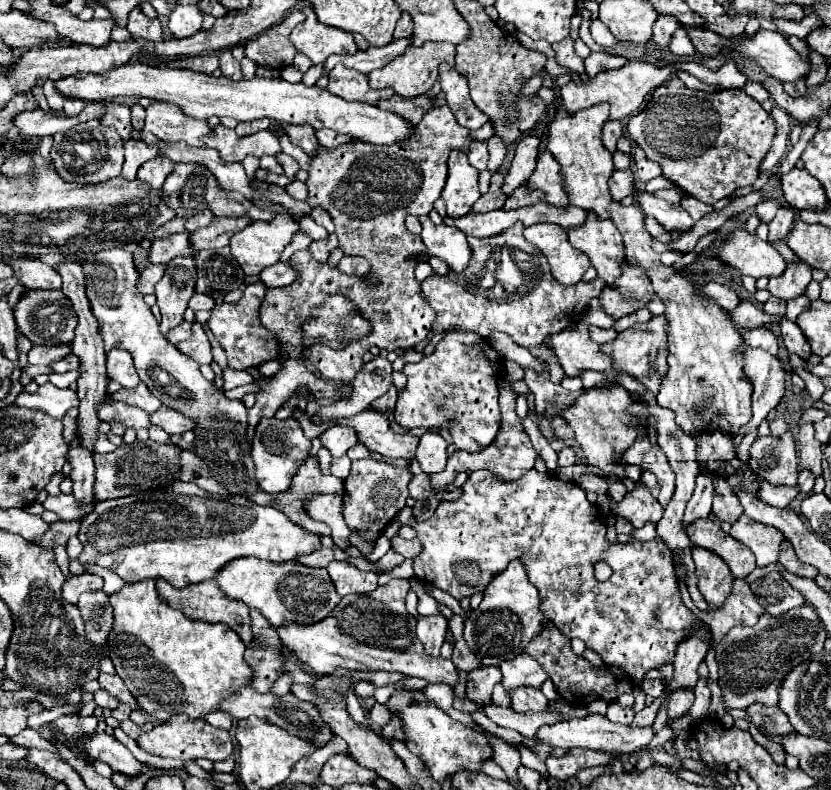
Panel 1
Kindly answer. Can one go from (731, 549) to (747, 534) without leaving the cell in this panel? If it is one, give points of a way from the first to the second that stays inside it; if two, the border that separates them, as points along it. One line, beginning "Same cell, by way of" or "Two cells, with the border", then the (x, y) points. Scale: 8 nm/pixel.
Two cells, with the border (728, 534), (734, 540), (738, 540), (738, 542), (747, 546), (754, 553), (757, 566)

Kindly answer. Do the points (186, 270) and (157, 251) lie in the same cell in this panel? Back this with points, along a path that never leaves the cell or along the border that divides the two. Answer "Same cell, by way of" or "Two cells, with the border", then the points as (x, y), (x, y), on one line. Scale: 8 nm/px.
Two cells, with the border (165, 265), (168, 264), (168, 262), (171, 262), (174, 258), (177, 258), (178, 256), (195, 256)

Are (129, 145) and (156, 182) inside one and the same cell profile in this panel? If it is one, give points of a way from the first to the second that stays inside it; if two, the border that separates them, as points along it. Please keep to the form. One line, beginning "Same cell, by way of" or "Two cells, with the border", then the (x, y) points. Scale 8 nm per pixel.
Two cells, with the border (137, 177), (137, 171), (140, 169), (140, 166), (144, 164), (144, 162), (147, 162), (148, 160), (153, 160), (154, 158), (157, 158), (160, 155)

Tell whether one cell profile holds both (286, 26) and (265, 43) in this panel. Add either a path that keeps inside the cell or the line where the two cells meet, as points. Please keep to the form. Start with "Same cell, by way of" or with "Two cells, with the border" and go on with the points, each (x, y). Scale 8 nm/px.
Same cell, by way of (273, 33)

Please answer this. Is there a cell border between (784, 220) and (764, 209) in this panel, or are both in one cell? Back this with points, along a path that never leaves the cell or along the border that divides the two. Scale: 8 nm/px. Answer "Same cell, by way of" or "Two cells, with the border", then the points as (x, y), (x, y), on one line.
Two cells, with the border (768, 224), (770, 224), (770, 222), (773, 220), (773, 217), (776, 215), (776, 212), (778, 212), (778, 210), (784, 204)

